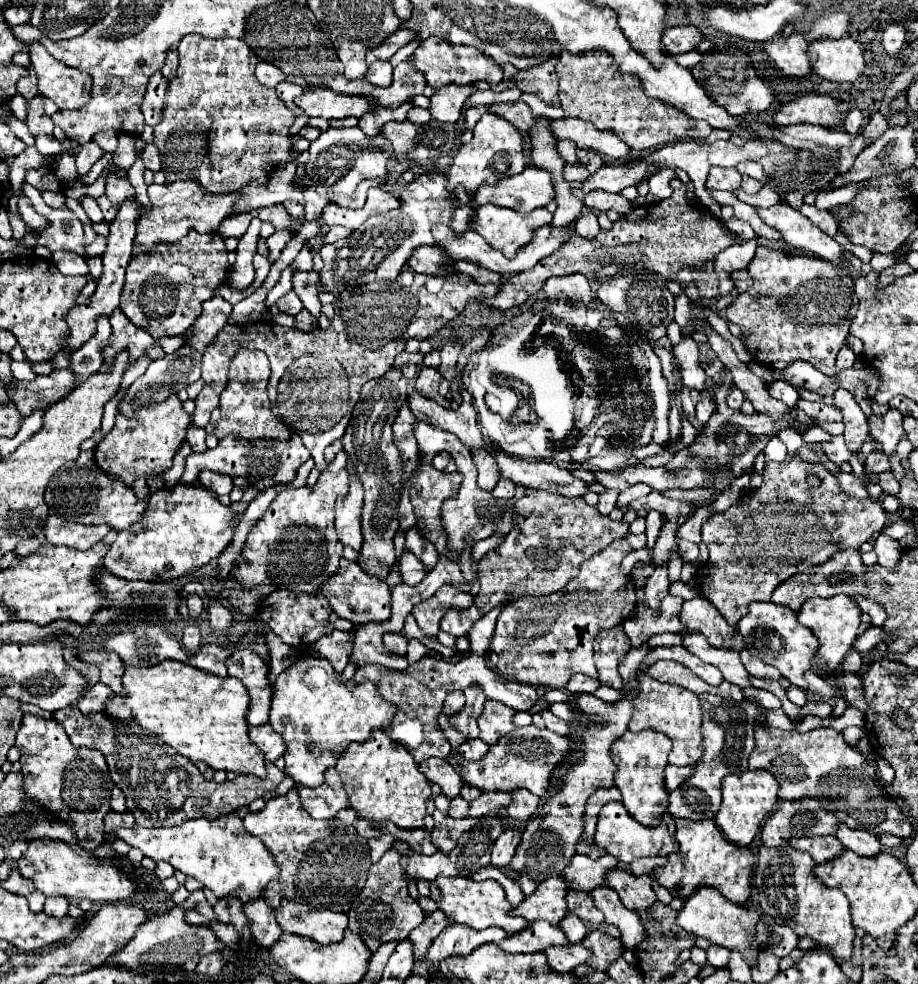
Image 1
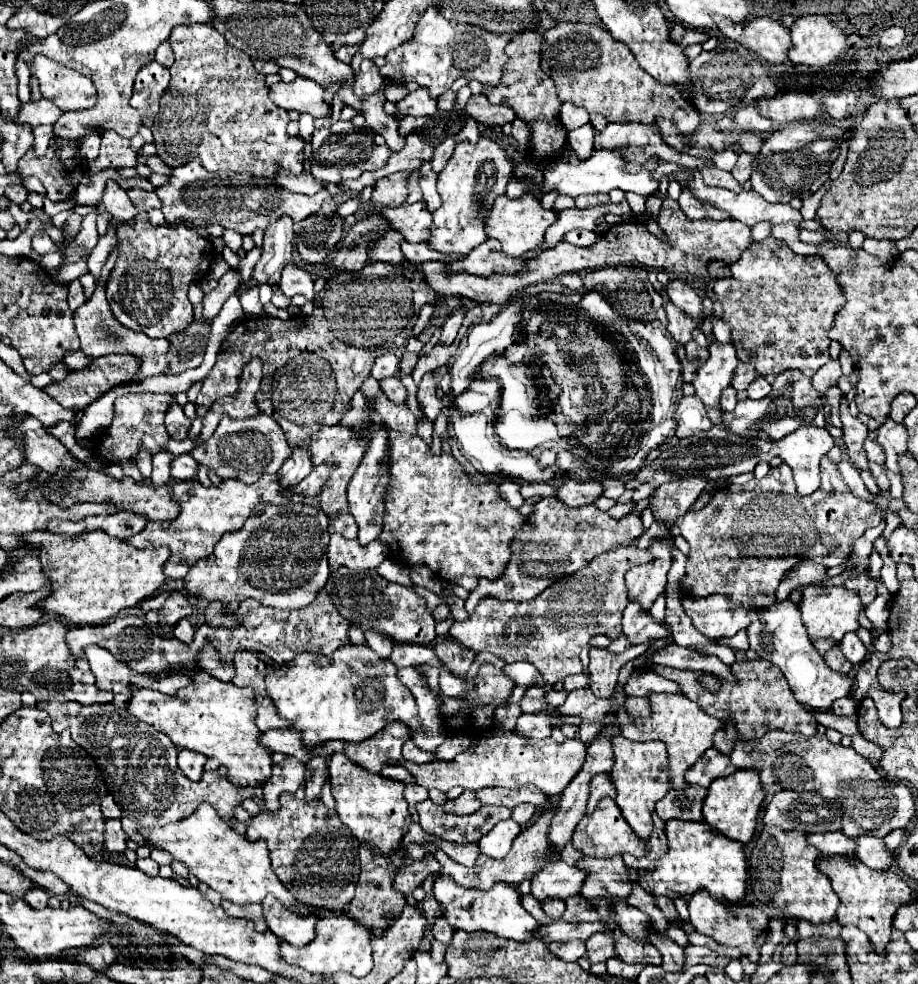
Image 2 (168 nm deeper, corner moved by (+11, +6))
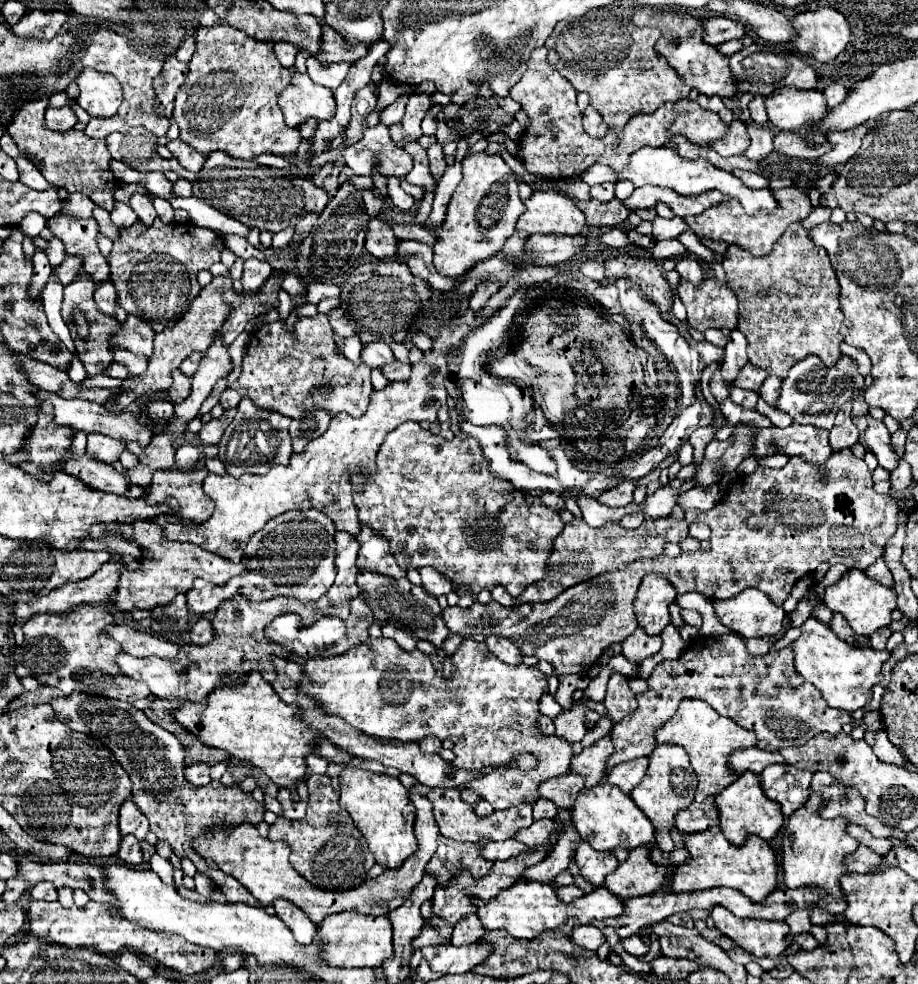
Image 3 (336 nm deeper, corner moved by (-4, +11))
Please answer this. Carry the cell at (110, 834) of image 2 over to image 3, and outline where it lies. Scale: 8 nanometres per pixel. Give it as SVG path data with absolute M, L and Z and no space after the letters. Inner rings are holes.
M125 836L121 840L121 848L119 848L119 858L125 862L125 864L141 864L143 862L143 856L141 856L141 842L135 840L135 836Z

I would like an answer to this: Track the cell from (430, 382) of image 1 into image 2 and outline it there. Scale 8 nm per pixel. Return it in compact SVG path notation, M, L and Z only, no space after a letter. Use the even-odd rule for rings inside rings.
M402 353L402 359L400 359L400 375L410 375L414 365L418 361L418 355L416 353Z

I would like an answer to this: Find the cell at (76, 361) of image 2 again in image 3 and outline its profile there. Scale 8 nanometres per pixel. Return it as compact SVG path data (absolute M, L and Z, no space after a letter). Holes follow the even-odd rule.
M121 348L113 350L113 360L123 364L131 374L141 374L145 370L145 364L147 364L145 356L135 356L135 354L131 354L127 350L121 350Z

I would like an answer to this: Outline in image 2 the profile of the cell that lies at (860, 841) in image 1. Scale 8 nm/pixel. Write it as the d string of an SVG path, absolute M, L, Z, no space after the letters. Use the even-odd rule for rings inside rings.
M866 835L866 837L856 837L854 841L858 843L856 855L864 865L868 865L870 869L892 869L894 853L884 845L882 839Z

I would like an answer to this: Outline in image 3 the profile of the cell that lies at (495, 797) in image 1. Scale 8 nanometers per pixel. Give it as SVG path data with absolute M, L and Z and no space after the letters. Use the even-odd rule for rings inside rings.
M569 772L567 776L555 776L555 780L545 780L539 784L539 796L555 802L559 808L571 808L583 788L583 778Z

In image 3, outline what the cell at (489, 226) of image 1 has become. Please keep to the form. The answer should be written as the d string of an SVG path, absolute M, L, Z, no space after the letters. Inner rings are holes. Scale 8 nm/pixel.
M537 190L523 204L525 212L517 220L517 230L527 234L577 236L585 228L583 212L561 194Z

